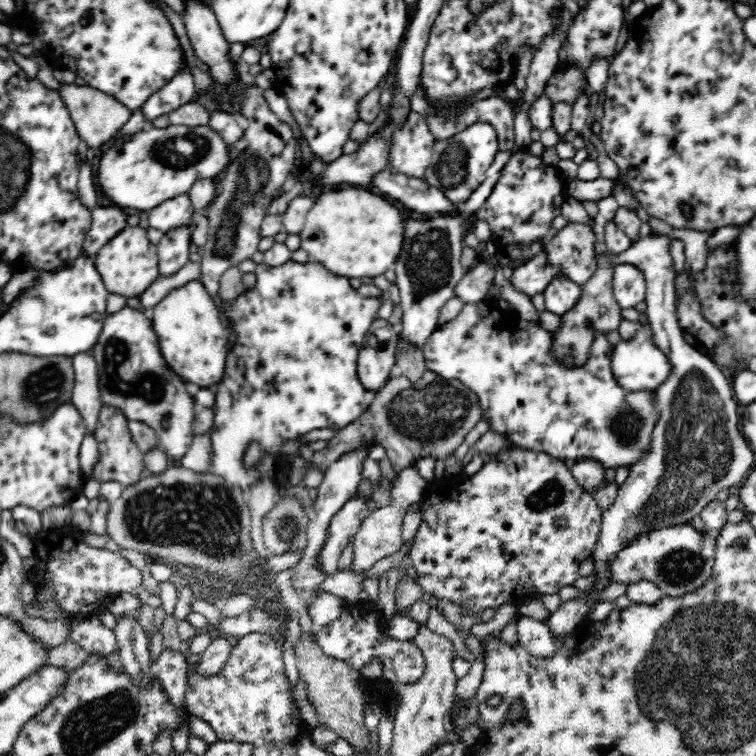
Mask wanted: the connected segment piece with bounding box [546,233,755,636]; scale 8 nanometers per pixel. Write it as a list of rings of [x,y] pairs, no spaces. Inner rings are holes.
[[[652,233],[649,237],[644,237],[638,239],[635,243],[632,243],[632,246],[628,248],[628,250],[624,250],[624,252],[618,253],[615,255],[614,253],[608,253],[607,255],[600,255],[597,254],[597,266],[608,267],[610,264],[617,265],[617,264],[633,264],[637,266],[645,276],[645,281],[647,284],[646,294],[645,294],[645,301],[647,309],[645,311],[647,315],[648,325],[647,325],[647,332],[652,335],[652,343],[654,346],[658,347],[662,353],[664,353],[664,357],[670,361],[670,376],[668,378],[664,378],[662,384],[658,384],[658,388],[654,388],[652,390],[652,395],[654,395],[654,409],[656,409],[656,423],[654,429],[651,433],[651,446],[649,450],[645,453],[643,458],[640,458],[632,467],[629,467],[629,474],[626,480],[620,484],[618,490],[618,496],[614,500],[613,504],[608,508],[608,510],[602,512],[602,524],[600,524],[600,532],[598,534],[598,540],[596,540],[596,544],[594,544],[594,548],[592,548],[592,554],[590,554],[590,558],[594,563],[594,571],[590,575],[593,577],[592,584],[586,588],[586,590],[582,591],[582,596],[576,596],[576,598],[572,598],[572,600],[562,600],[560,602],[558,608],[551,612],[549,615],[549,619],[547,620],[547,625],[551,628],[552,634],[556,636],[566,636],[566,634],[572,633],[577,627],[580,622],[583,622],[585,615],[594,607],[594,604],[591,602],[593,598],[606,587],[610,586],[614,580],[614,575],[612,575],[612,562],[616,560],[616,555],[618,554],[619,550],[622,550],[624,547],[627,547],[633,540],[636,540],[639,536],[645,535],[646,533],[652,532],[654,529],[663,529],[668,528],[671,526],[680,526],[689,524],[692,518],[696,518],[698,514],[702,513],[702,510],[712,500],[717,500],[718,494],[721,491],[736,491],[737,487],[743,482],[743,480],[747,477],[747,475],[751,472],[750,468],[752,468],[752,464],[754,462],[755,453],[751,451],[750,446],[748,445],[748,441],[744,437],[744,434],[741,430],[741,413],[739,410],[740,404],[737,402],[734,396],[734,389],[732,385],[732,381],[730,378],[730,374],[720,367],[716,362],[714,362],[710,356],[706,356],[700,349],[694,348],[691,344],[688,344],[687,340],[684,340],[682,336],[682,331],[680,330],[680,325],[678,322],[677,312],[676,312],[676,283],[674,282],[676,278],[676,272],[674,271],[674,262],[672,261],[672,257],[668,253],[668,237],[666,235],[657,235],[656,233]]]

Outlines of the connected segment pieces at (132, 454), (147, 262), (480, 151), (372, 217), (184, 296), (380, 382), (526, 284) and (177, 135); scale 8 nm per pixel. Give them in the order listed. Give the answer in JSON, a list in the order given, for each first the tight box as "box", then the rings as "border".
[{"box":[91,405,144,488],"border":[[[102,405],[98,414],[98,423],[94,430],[93,436],[98,442],[100,448],[100,460],[94,468],[91,477],[99,480],[99,482],[108,482],[108,480],[116,480],[120,482],[122,488],[128,488],[133,484],[139,483],[144,474],[144,456],[138,446],[133,442],[128,427],[128,419],[124,417],[124,413],[114,407]]]},{"box":[94,226,159,300],"border":[[[126,226],[116,237],[100,248],[94,256],[94,267],[100,273],[107,291],[112,294],[124,296],[126,300],[132,297],[139,297],[159,276],[157,267],[156,246],[150,243],[144,229]]]},{"box":[423,122,498,203],"border":[[[472,122],[465,129],[452,134],[450,138],[446,140],[442,138],[435,141],[432,148],[431,163],[423,178],[428,181],[428,184],[440,188],[452,202],[465,203],[470,194],[484,182],[486,170],[494,162],[494,158],[496,158],[498,152],[498,137],[495,128],[489,122]]]},{"box":[297,186,406,279],"border":[[[322,186],[314,193],[315,201],[312,208],[308,211],[304,223],[304,229],[297,234],[300,237],[300,246],[309,254],[310,260],[319,262],[320,264],[323,264],[330,272],[333,272],[333,274],[341,277],[344,276],[348,279],[364,278],[364,276],[368,276],[368,278],[373,279],[376,278],[376,276],[380,276],[380,274],[384,274],[384,272],[388,272],[388,270],[390,270],[390,268],[396,264],[396,260],[401,253],[404,236],[406,236],[406,228],[404,228],[404,216],[402,216],[402,212],[398,212],[398,208],[394,206],[393,202],[386,202],[384,198],[380,198],[380,196],[374,196],[374,194],[366,192],[366,190],[371,189],[361,189],[349,186],[345,186],[345,188],[342,189],[340,187]]]},{"box":[149,280,229,388],"border":[[[199,280],[170,290],[156,306],[149,311],[153,329],[159,338],[159,345],[168,366],[184,380],[213,388],[225,375],[229,353],[228,331],[218,315],[214,299]]]},{"box":[357,317,397,390],"border":[[[378,317],[362,341],[357,358],[357,375],[367,390],[380,389],[396,372],[397,327]]]},{"box":[508,250,559,298],"border":[[[542,250],[532,260],[522,266],[514,267],[509,273],[508,281],[518,292],[532,298],[535,294],[544,292],[552,278],[559,276],[558,269],[546,263],[546,253]]]},{"box":[98,126,231,211],"border":[[[149,126],[124,137],[124,140],[113,140],[111,145],[103,148],[98,160],[99,186],[111,201],[125,211],[149,211],[165,200],[188,194],[196,181],[216,181],[231,163],[229,149],[230,146],[224,142],[222,136],[209,126]]]}]

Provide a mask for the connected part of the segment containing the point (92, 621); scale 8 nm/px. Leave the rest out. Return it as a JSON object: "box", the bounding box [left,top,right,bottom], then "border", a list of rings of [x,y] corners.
{"box":[70,616,119,655],"border":[[[86,616],[78,620],[74,620],[73,627],[70,633],[70,638],[74,642],[78,642],[86,652],[92,655],[106,655],[114,650],[119,650],[117,638],[115,637],[115,631],[110,630],[107,626],[101,623],[101,620],[95,616]]]}

